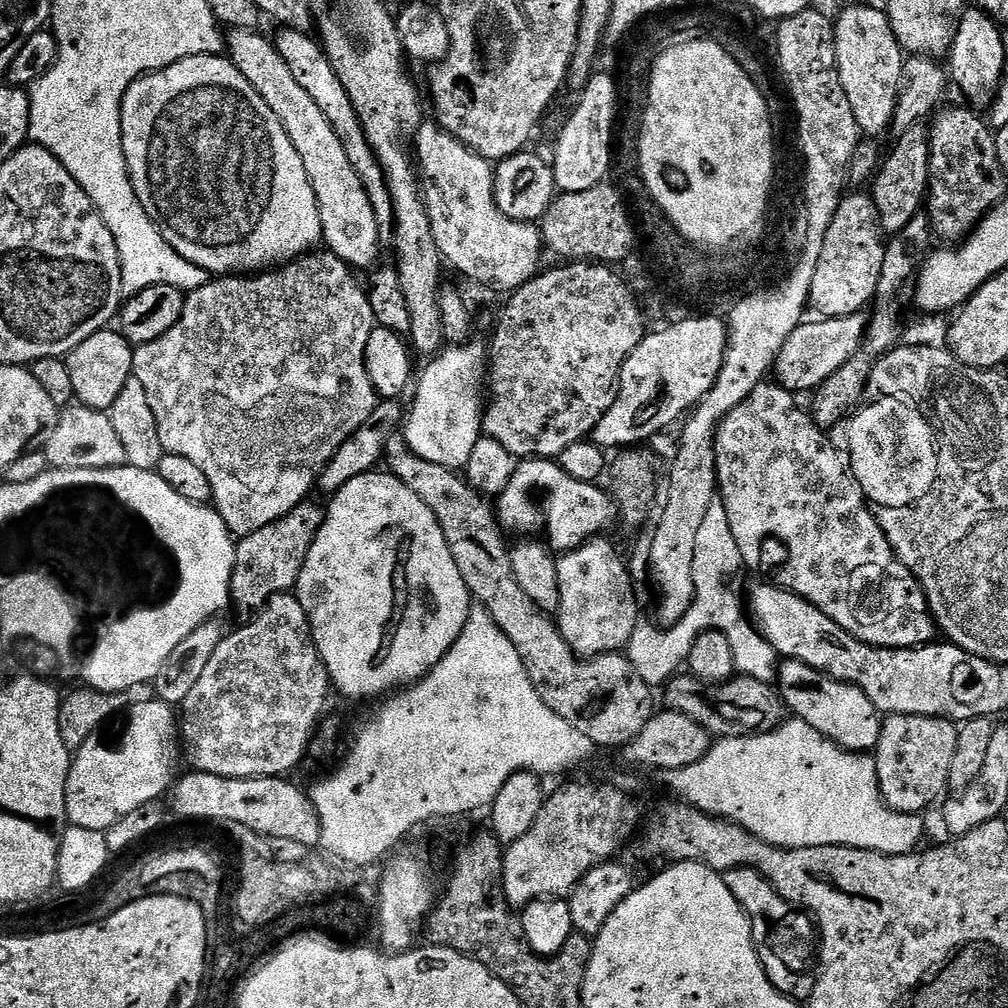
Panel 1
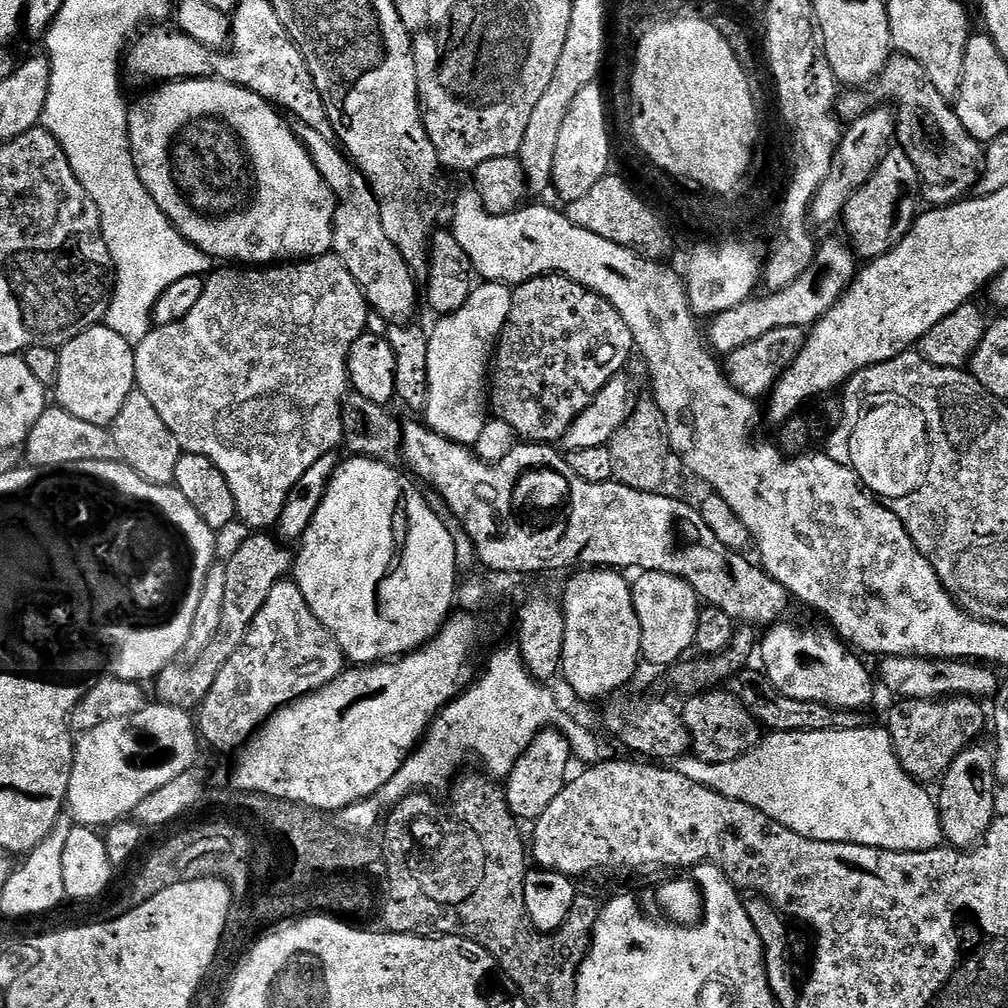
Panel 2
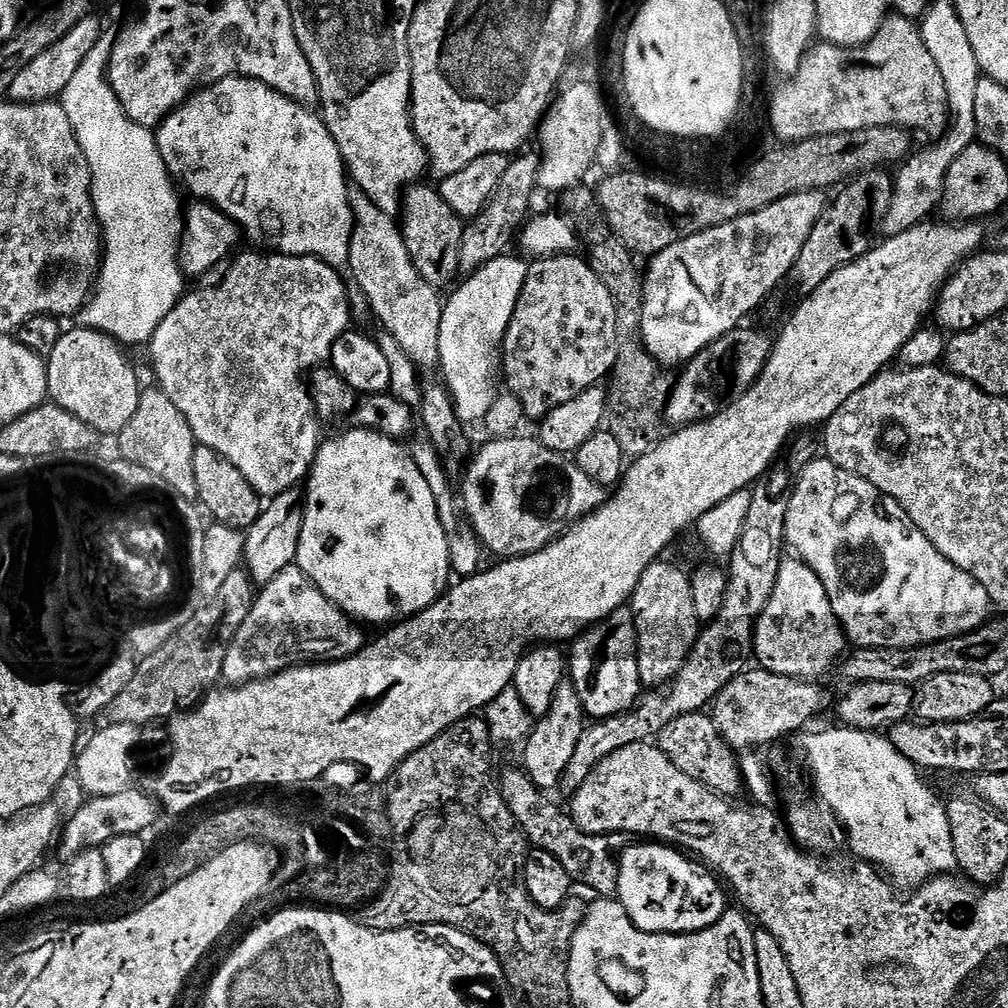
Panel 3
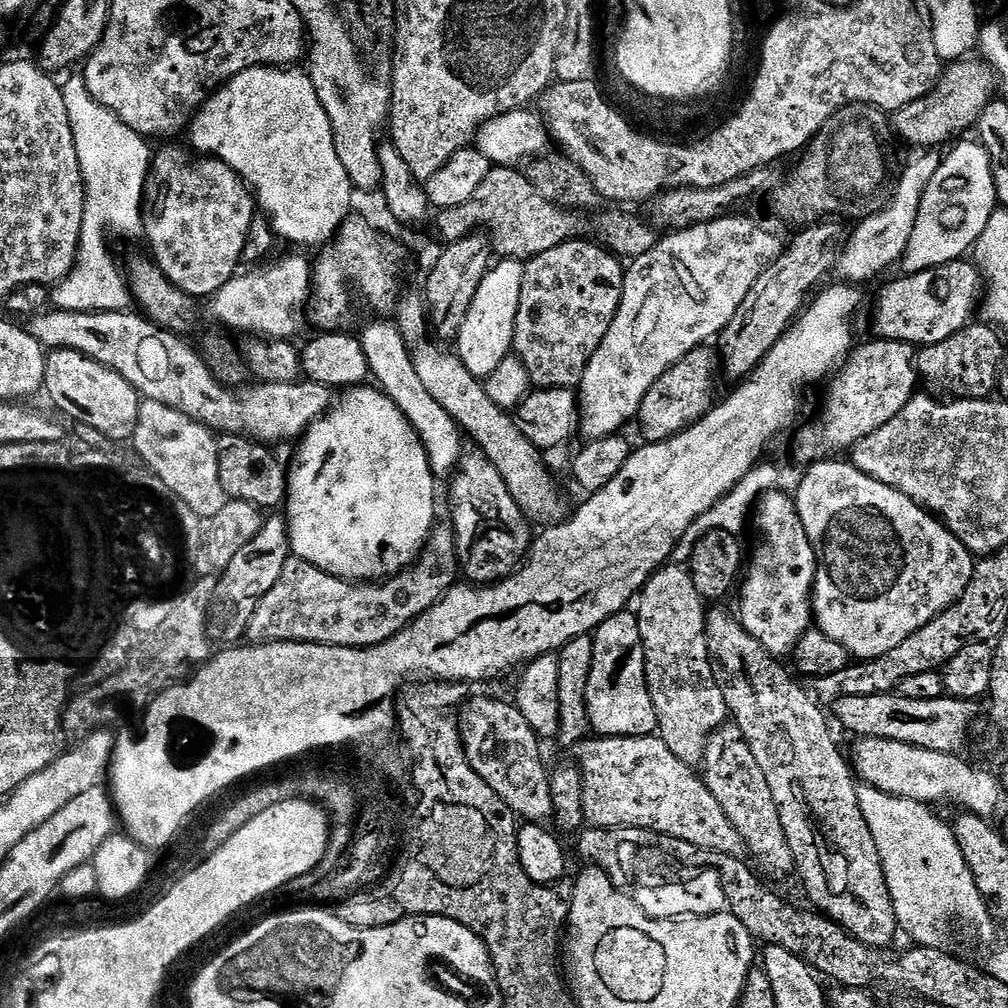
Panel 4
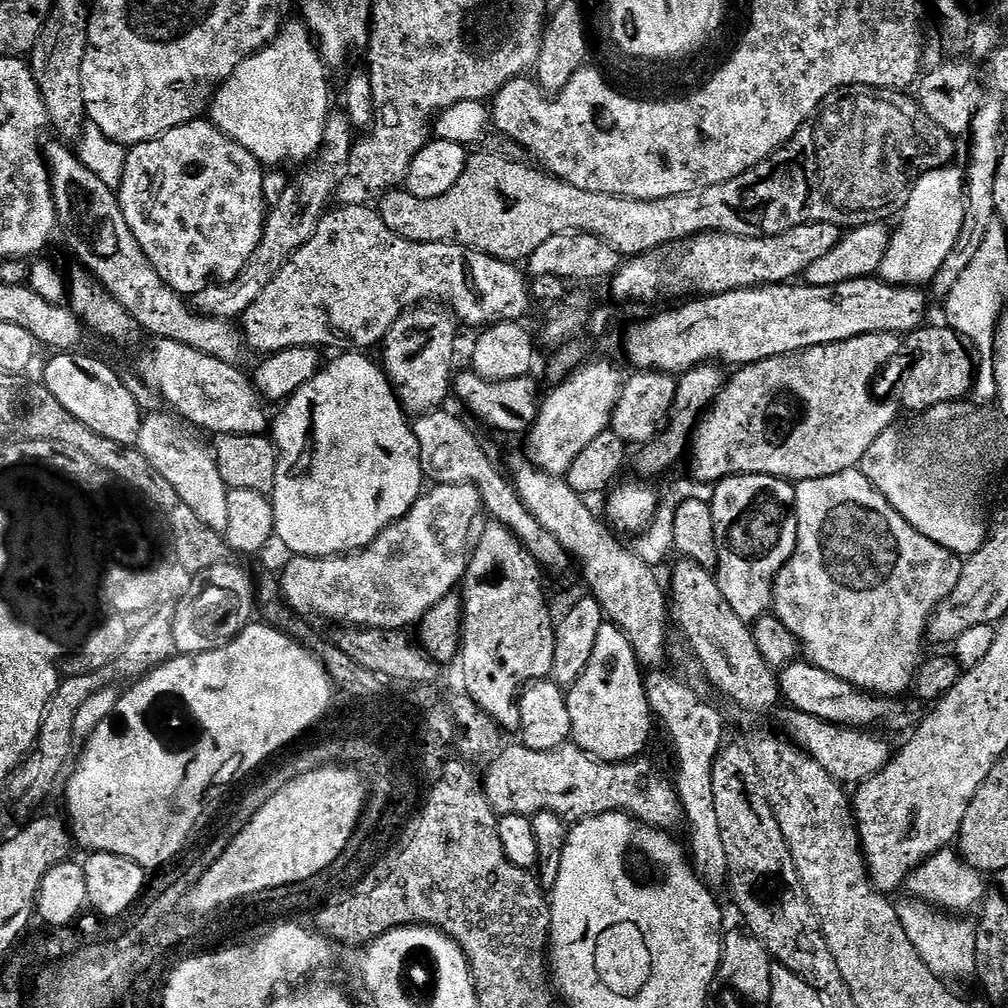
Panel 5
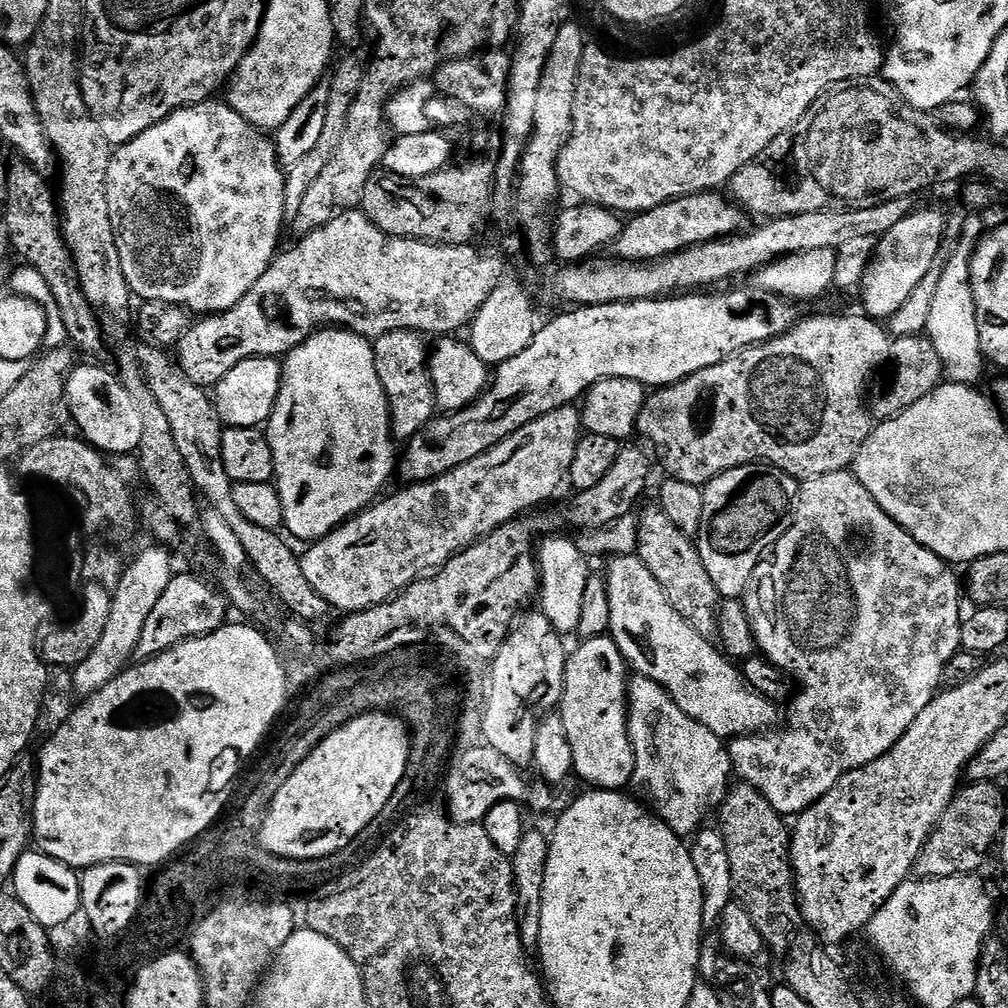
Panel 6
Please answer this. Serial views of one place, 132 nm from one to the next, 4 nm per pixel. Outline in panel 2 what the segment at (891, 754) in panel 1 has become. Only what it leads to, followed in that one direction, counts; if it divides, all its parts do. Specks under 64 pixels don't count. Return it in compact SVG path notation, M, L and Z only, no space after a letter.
M950 696L943 700L901 699L896 703L900 704L894 705L889 710L886 727L892 739L898 762L911 774L912 779L921 782L939 781L951 763L977 739L975 736L983 730L984 724L986 728L986 712L984 716L984 708L980 705L983 703L971 696Z

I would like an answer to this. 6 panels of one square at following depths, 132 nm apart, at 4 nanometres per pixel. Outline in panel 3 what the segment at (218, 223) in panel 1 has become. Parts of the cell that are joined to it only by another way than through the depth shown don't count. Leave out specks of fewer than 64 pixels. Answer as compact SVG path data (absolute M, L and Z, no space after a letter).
M231 76L219 80L209 88L202 88L196 95L173 110L167 118L155 129L156 145L162 154L162 162L166 162L168 172L173 181L179 182L189 192L196 196L197 201L210 204L227 216L236 224L241 233L244 232L253 240L253 245L264 250L271 250L281 256L316 256L332 268L340 270L348 263L350 242L352 241L352 197L350 195L350 177L345 169L344 160L340 156L338 146L330 134L327 124L319 115L311 112L311 107L305 106L301 101L286 98L281 92L275 92L257 80L247 80L245 76Z

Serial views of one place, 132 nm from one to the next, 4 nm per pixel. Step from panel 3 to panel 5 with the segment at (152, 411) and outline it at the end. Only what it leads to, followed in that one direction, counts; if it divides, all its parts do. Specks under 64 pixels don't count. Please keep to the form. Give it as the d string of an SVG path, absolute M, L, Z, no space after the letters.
M148 414L141 419L138 449L159 474L174 486L178 498L190 506L206 526L218 533L227 533L230 522L230 506L226 503L229 486L219 474L215 455L209 449L207 452L194 437L187 436L171 420L171 415L160 415Z

